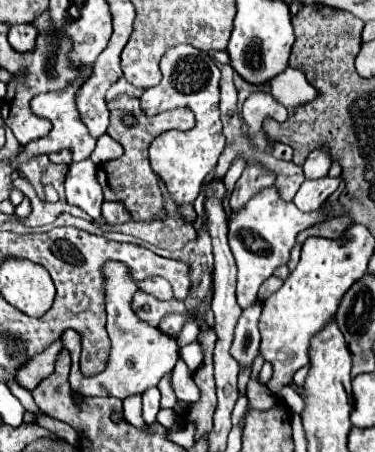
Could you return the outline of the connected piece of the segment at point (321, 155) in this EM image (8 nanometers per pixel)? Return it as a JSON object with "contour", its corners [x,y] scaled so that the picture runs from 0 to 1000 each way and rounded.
{"contour":[[[867,323],[845,327],[845,332],[829,332],[813,363],[808,363],[808,376],[813,376],[813,389],[819,394],[861,394],[883,372],[883,350],[877,350],[877,332]]]}

